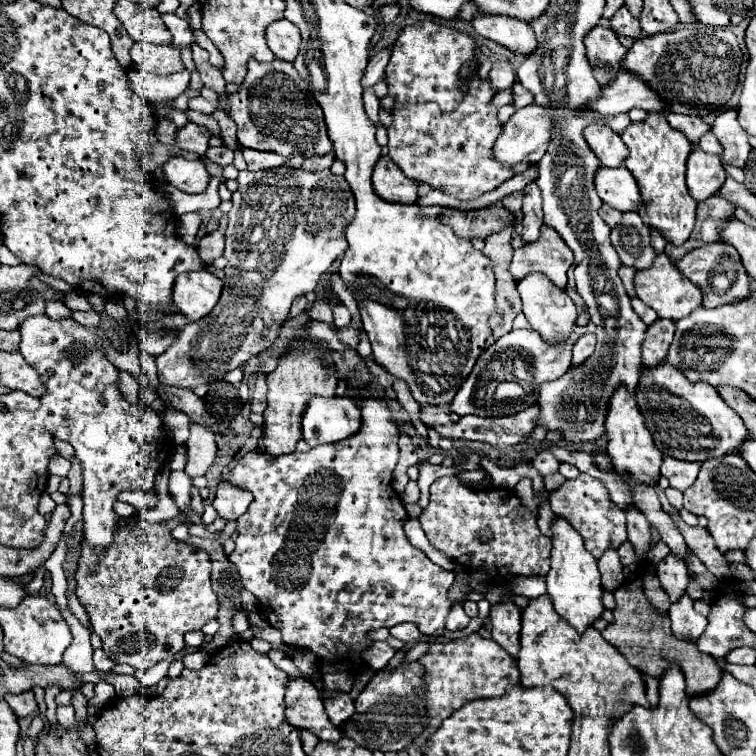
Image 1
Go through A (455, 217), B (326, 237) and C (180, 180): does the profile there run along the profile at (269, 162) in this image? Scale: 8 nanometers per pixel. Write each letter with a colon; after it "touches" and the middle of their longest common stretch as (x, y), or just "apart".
A: apart
B: touches (266, 169)
C: apart

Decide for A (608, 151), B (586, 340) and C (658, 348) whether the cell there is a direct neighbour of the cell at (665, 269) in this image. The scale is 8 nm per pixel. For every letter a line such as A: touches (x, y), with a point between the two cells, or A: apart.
A: apart
B: apart
C: touches (667, 318)

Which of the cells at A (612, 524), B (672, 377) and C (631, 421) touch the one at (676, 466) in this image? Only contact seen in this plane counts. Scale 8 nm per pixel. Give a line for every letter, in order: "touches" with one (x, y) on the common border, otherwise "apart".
A: apart
B: touches (682, 459)
C: touches (660, 464)

